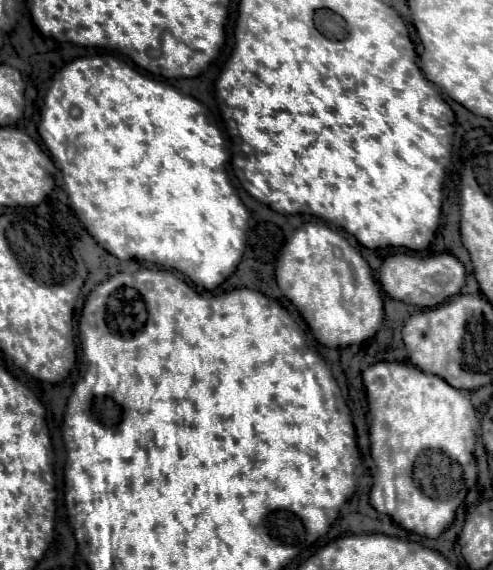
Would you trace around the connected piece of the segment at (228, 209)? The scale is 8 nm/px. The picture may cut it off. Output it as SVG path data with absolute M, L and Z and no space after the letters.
M111 54L79 57L67 63L63 69L59 69L53 77L53 83L47 91L44 105L41 110L39 123L39 135L49 149L50 157L56 167L63 173L63 188L69 195L70 206L75 216L83 224L89 235L111 255L117 259L137 259L137 261L151 261L157 265L163 265L166 270L171 270L182 281L185 281L196 290L215 290L221 285L241 261L245 251L245 227L249 221L249 212L236 190L231 185L226 167L230 160L229 151L225 147L226 140L221 131L209 121L209 109L201 105L199 101L180 91L175 91L171 85L155 81L150 76L139 73L131 65L127 65L123 59L117 59Z

